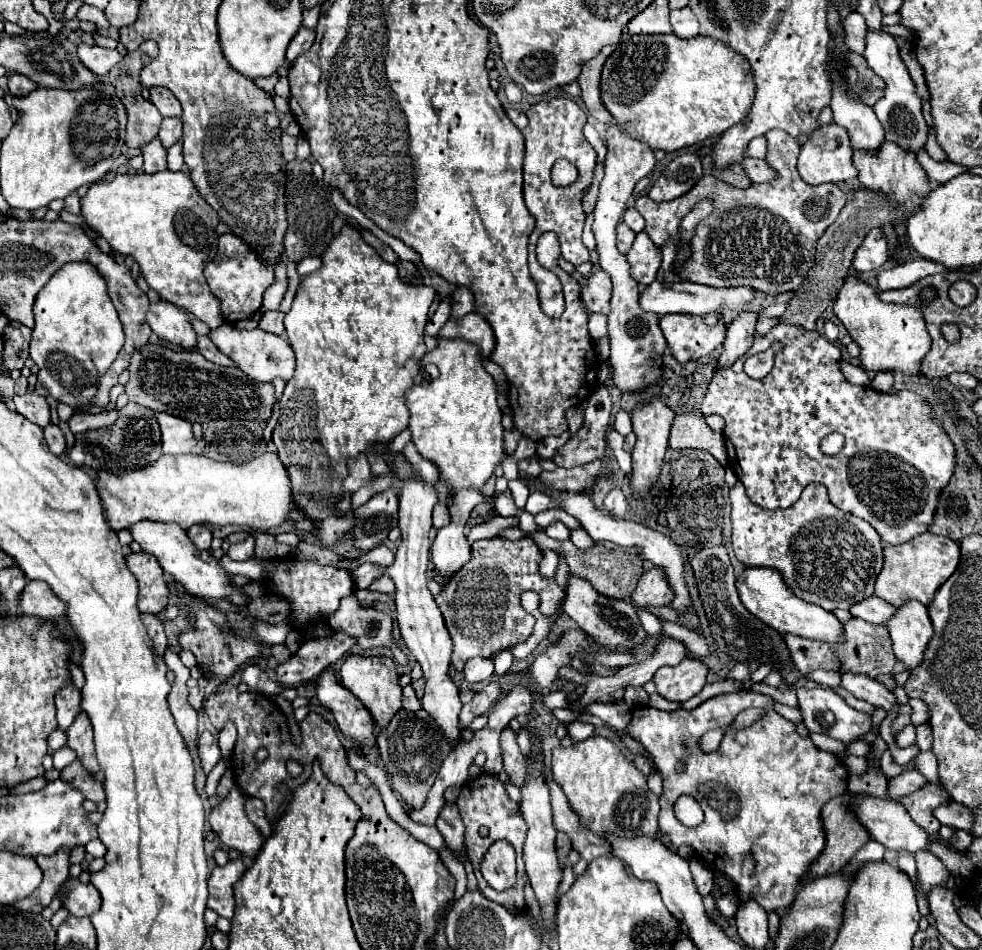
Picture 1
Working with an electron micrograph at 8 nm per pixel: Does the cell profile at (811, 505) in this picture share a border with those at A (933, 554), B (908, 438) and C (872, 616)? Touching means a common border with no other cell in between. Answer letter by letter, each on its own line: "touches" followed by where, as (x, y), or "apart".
A: touches (881, 569)
B: touches (799, 498)
C: touches (860, 601)

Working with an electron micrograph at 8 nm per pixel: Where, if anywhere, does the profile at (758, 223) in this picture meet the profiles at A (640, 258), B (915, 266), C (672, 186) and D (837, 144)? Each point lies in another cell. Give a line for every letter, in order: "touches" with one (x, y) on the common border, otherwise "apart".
A: touches (651, 240)
B: apart
C: touches (676, 197)
D: touches (803, 179)

